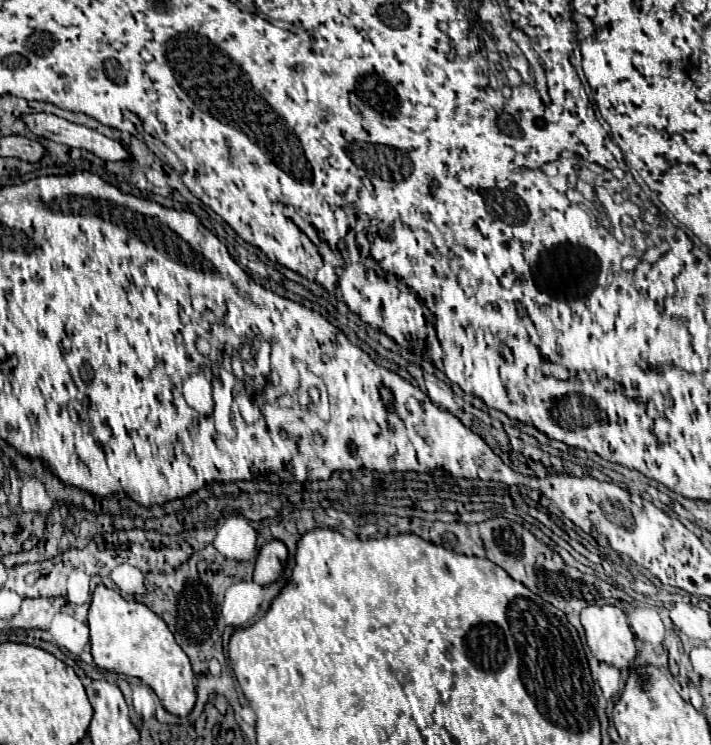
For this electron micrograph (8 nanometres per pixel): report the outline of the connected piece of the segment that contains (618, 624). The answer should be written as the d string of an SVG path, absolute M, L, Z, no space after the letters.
M589 605L581 611L581 625L591 653L617 669L625 669L633 663L637 645L635 635L629 629L627 617L613 605Z

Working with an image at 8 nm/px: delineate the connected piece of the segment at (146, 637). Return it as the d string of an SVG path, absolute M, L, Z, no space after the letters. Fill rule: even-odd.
M97 585L93 591L93 603L89 607L89 631L91 631L91 655L97 667L139 677L159 697L165 711L187 717L195 705L193 671L189 657L175 643L165 621L157 617L147 605L123 599L117 591Z

